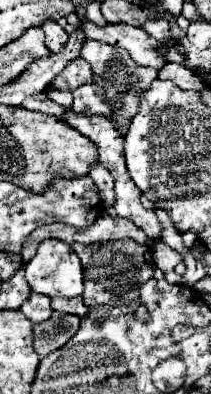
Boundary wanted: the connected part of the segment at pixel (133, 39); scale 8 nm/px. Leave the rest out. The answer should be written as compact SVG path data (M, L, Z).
M87 16L81 18L81 28L87 38L95 38L119 48L125 48L131 58L141 66L153 66L161 68L165 64L165 58L155 52L155 48L161 44L153 38L149 38L141 28L133 28L129 24L93 24L87 20Z

